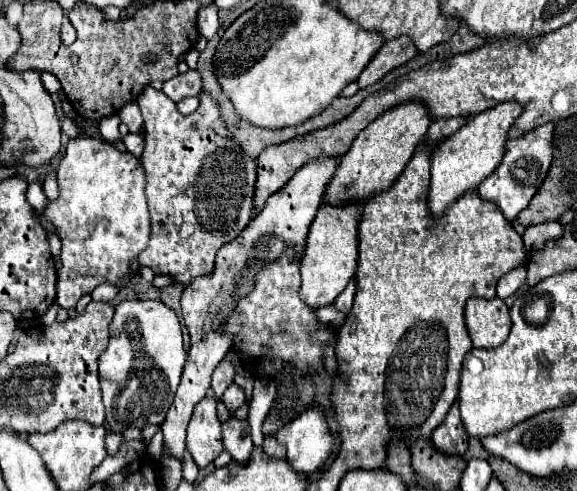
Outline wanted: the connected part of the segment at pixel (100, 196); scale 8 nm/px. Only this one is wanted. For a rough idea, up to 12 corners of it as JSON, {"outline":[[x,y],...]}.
{"outline":[[79,136],[43,214],[63,242],[55,302],[127,284],[149,240],[133,154]]}

